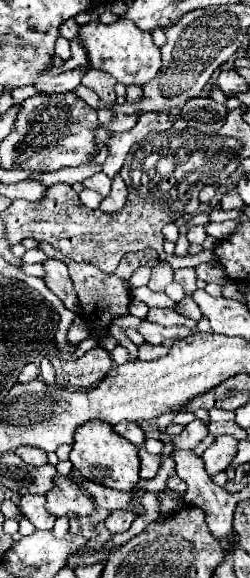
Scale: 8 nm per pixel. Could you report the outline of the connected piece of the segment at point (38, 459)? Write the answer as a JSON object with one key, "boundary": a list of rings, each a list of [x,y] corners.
{"boundary":[[[18,448],[16,452],[26,464],[32,464],[32,466],[44,466],[48,462],[46,458],[46,452],[38,450],[38,448]]]}

